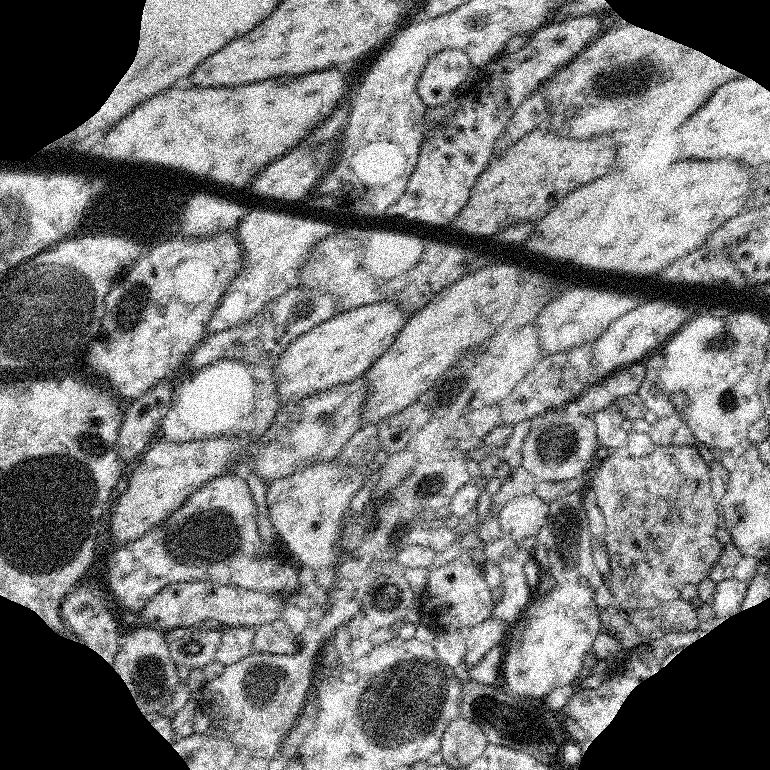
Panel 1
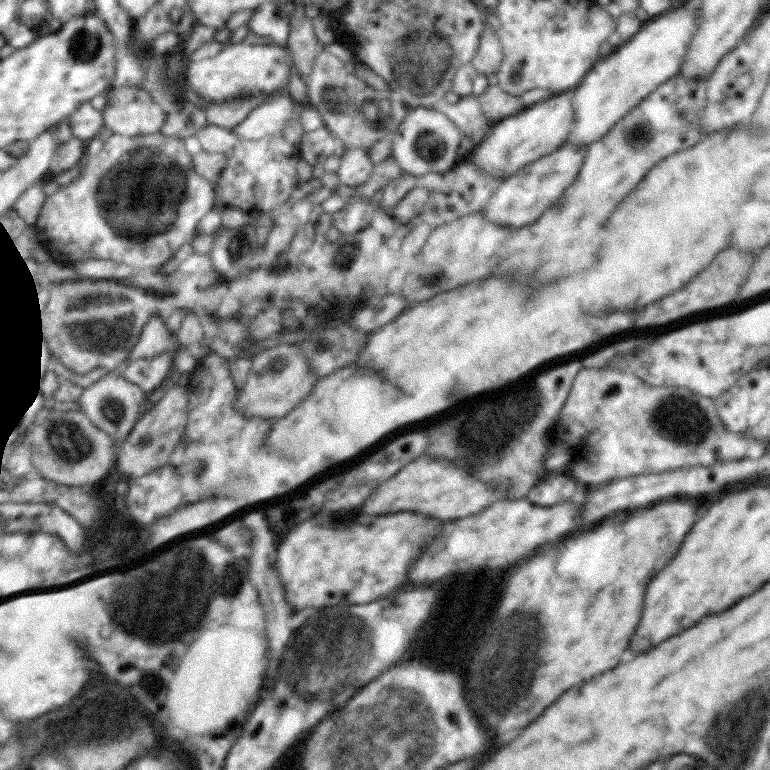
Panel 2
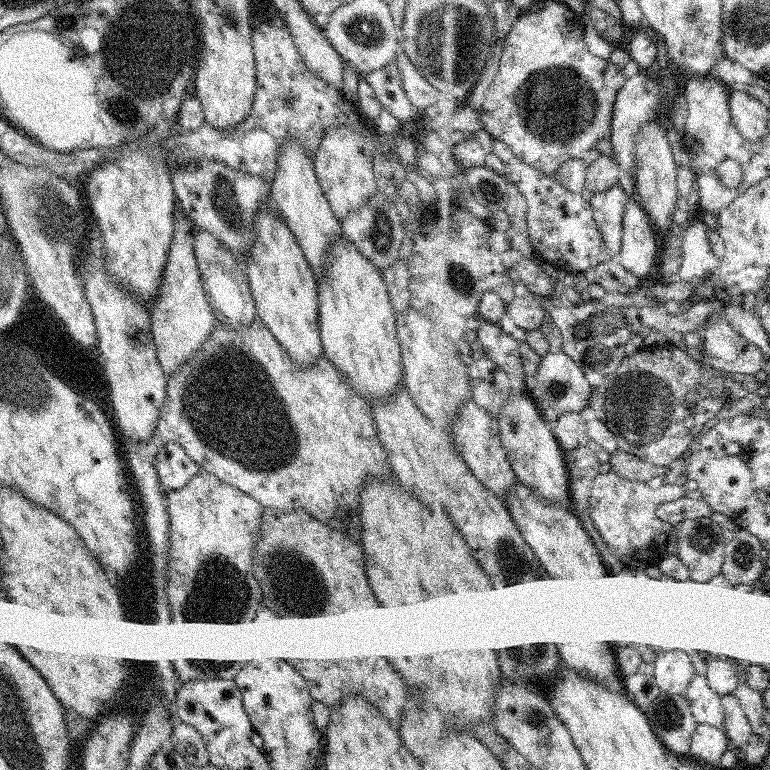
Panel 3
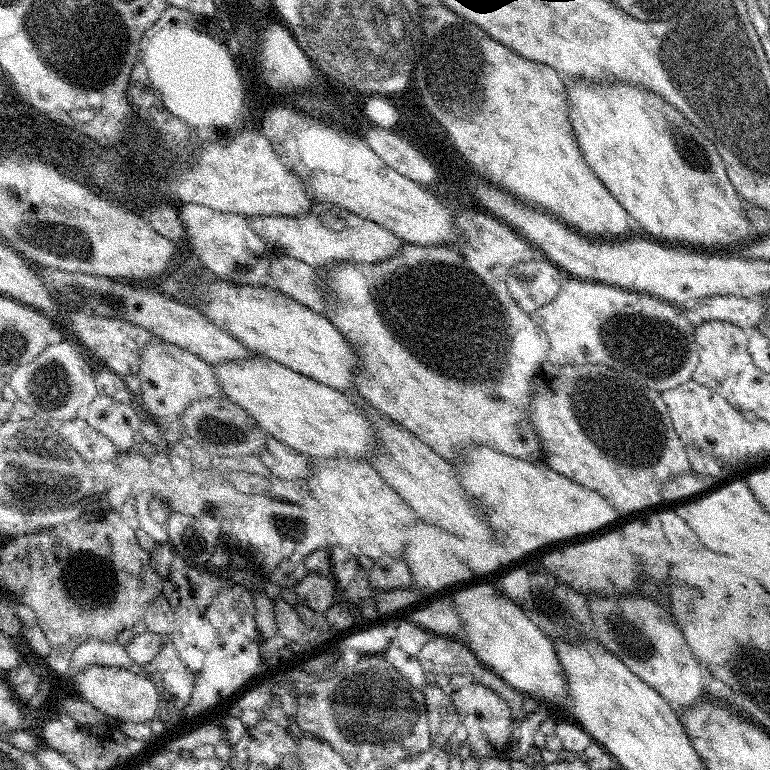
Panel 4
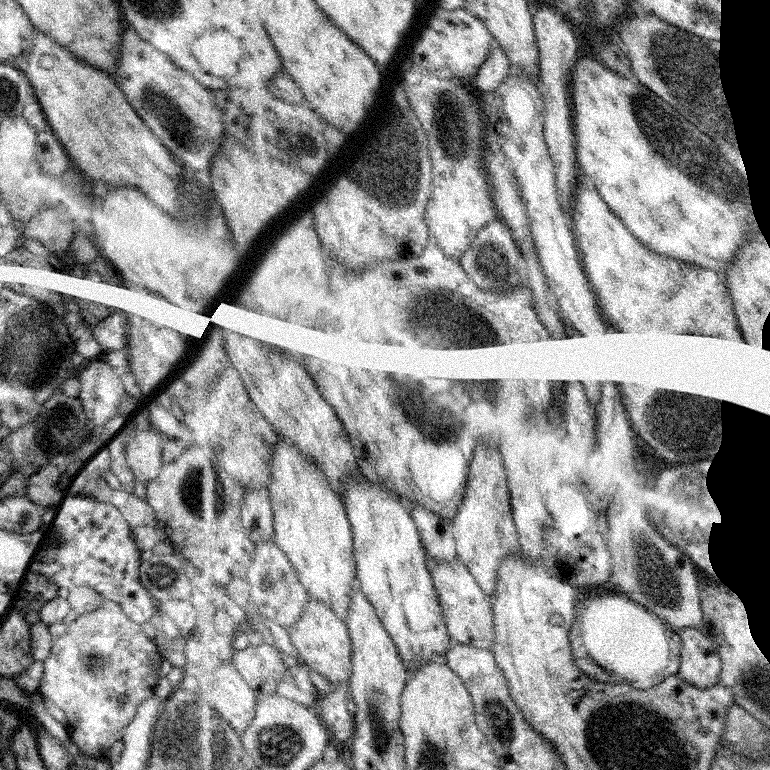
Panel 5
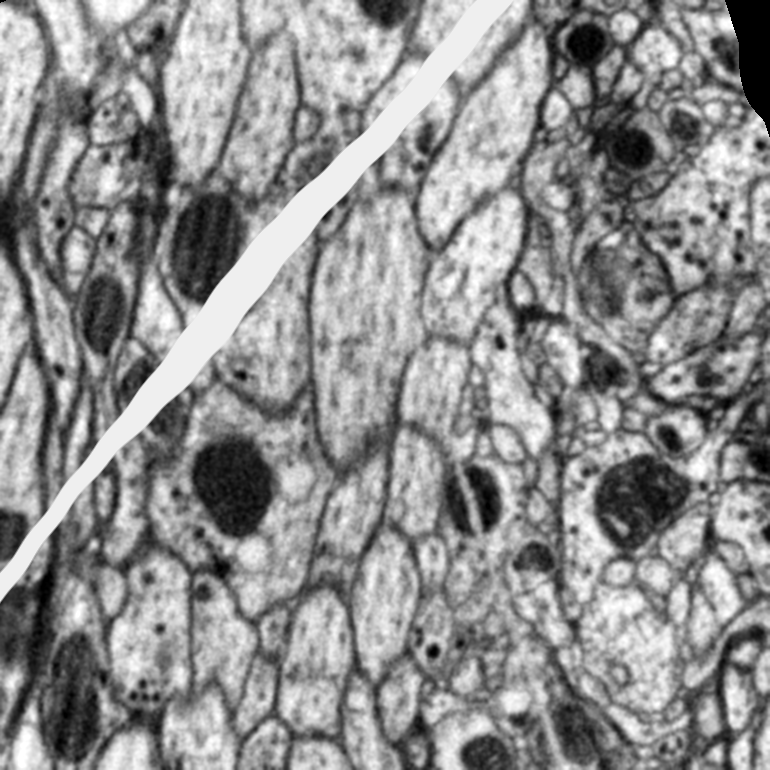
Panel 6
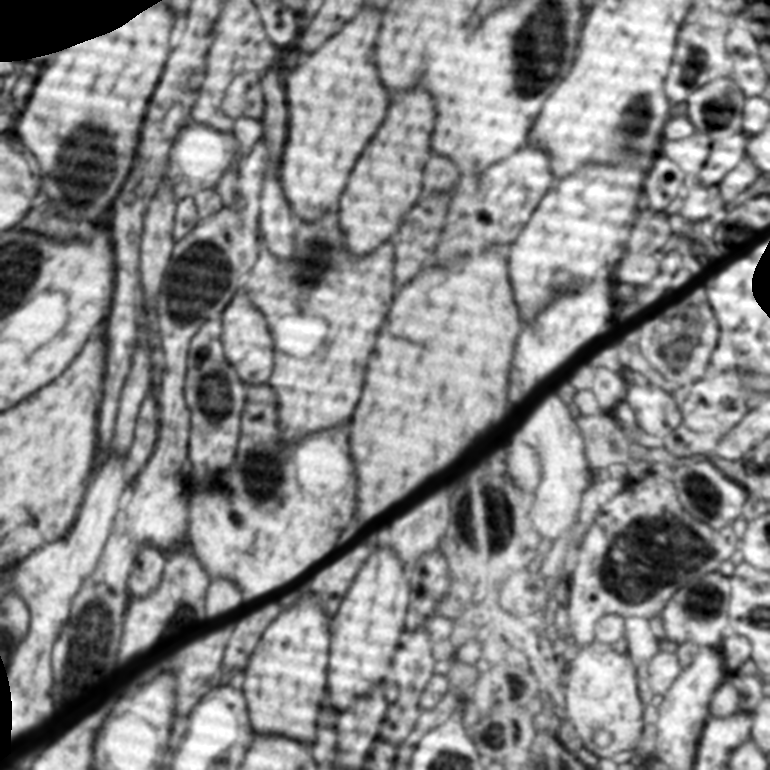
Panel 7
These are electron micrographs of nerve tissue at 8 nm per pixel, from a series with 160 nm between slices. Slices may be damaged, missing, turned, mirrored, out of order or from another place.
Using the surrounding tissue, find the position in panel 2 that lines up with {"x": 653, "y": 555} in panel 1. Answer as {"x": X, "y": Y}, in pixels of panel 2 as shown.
{"x": 377, "y": 17}

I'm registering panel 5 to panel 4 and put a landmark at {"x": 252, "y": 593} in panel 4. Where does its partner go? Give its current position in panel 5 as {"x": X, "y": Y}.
{"x": 124, "y": 509}

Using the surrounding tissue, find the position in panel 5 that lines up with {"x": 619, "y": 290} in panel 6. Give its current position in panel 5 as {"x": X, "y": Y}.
{"x": 24, "y": 354}

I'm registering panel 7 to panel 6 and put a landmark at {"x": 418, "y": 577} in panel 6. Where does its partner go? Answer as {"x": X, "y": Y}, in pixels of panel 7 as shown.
{"x": 412, "y": 571}

